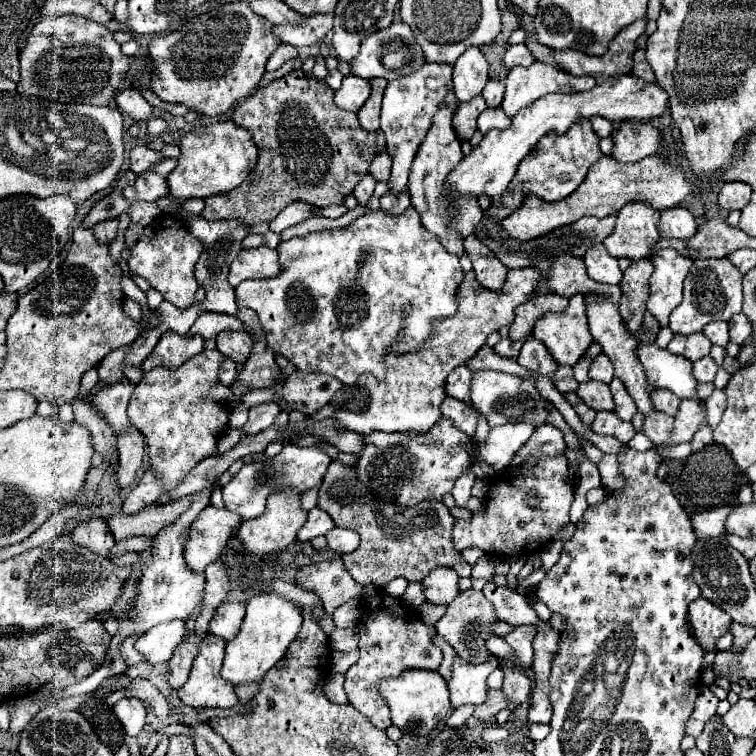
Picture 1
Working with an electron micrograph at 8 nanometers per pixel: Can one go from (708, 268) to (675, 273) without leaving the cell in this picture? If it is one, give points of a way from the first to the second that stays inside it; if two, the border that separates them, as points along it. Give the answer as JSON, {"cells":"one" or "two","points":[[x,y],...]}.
{"cells":"two","points":[[668,326],[671,313],[679,306],[679,303],[682,301],[684,280],[686,279],[686,276],[689,274],[689,269],[693,264],[693,260]]}

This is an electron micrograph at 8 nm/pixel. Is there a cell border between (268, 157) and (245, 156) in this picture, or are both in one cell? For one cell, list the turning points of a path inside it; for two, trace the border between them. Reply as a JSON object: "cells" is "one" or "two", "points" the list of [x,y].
{"cells":"two","points":[[204,200],[211,195],[226,193],[231,191],[231,189],[238,188],[256,167],[259,148],[255,145],[249,130],[237,125],[232,120]]}

